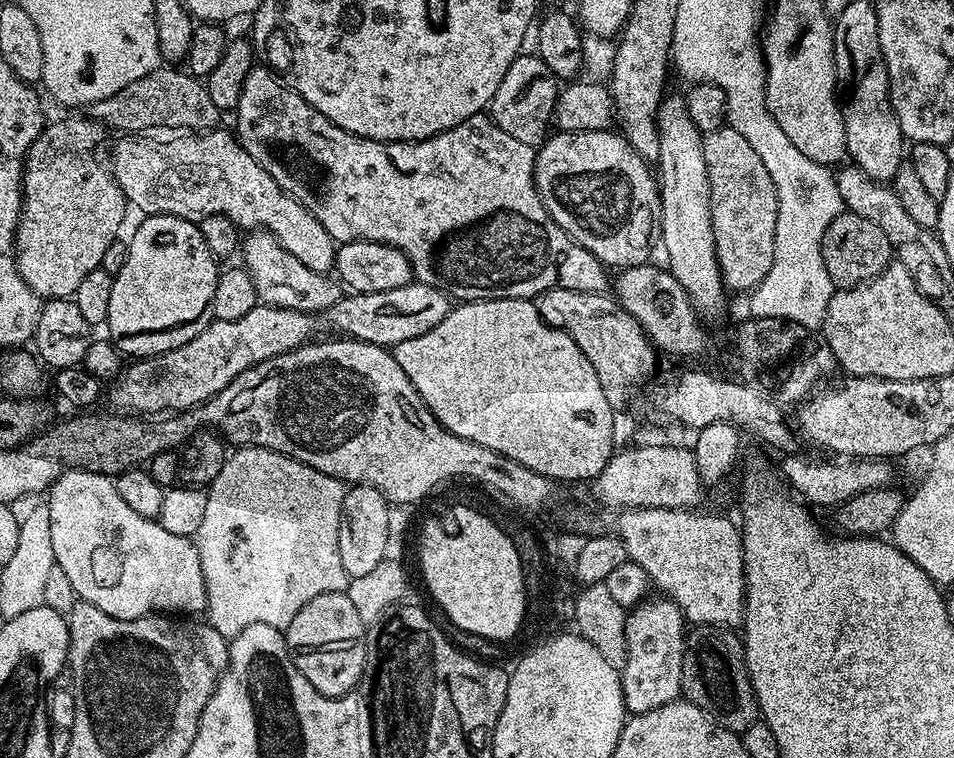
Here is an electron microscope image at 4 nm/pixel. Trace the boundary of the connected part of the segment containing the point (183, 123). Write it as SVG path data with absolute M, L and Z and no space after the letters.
M161 66L150 74L143 75L135 82L130 82L117 94L112 94L108 98L102 99L89 105L88 114L93 120L99 121L107 129L118 130L122 134L133 132L144 132L146 129L154 128L186 128L189 130L211 130L221 123L222 109L214 106L214 102L208 93L208 85L203 79L197 79L187 70L174 70L172 66Z

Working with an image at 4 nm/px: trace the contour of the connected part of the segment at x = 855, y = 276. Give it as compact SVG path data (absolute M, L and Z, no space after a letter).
M845 210L838 218L834 218L834 222L830 222L830 226L826 226L826 234L822 234L822 262L837 289L853 288L855 284L864 284L874 279L883 268L893 263L893 260L894 249L890 238L886 238L886 234L882 234L880 227L870 218L862 218Z

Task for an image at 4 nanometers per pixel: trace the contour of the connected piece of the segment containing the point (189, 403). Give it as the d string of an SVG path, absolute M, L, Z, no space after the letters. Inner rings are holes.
M413 282L406 286L398 286L398 290L382 290L381 292L357 292L355 294L341 295L340 301L330 306L319 314L309 314L302 310L290 310L279 308L273 304L257 303L254 310L242 314L242 318L233 320L213 319L198 334L198 338L190 338L182 346L178 346L169 352L163 352L157 356L145 356L123 369L107 385L106 400L108 396L109 409L120 414L179 414L189 410L195 410L201 404L205 404L212 396L217 396L238 374L250 370L250 366L258 366L258 362L266 362L278 354L293 352L303 344L309 343L319 334L323 328L337 328L339 335L353 340L364 340L368 344L381 346L395 346L402 344L406 339L413 340L419 336L425 336L426 330L434 330L442 318L452 311L453 301L442 290L434 286L426 286L419 282Z

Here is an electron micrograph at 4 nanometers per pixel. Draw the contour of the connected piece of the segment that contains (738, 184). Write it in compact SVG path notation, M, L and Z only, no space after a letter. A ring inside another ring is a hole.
M730 127L719 128L704 136L706 174L710 178L710 214L714 226L714 246L724 287L729 293L751 293L766 278L774 260L774 226L778 226L778 190L770 182L770 174L762 158L752 149L750 142Z

